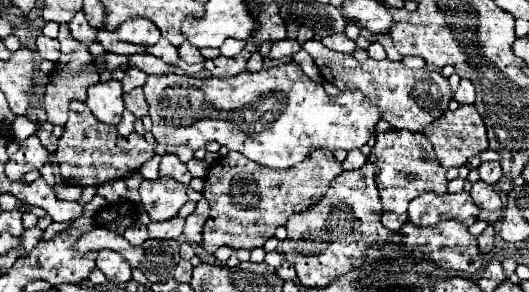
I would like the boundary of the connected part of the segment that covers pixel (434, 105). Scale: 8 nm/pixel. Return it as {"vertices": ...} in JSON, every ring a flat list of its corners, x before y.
{"vertices":[[309,40,303,48,311,54,313,62,319,66,321,76,337,86,339,90,359,90,369,100,373,100,383,110,383,120,387,120,393,128,409,128,411,132,421,132,429,126,441,112,447,112,449,96,449,82,435,70,411,70,399,62,391,60,365,60,357,62,351,54,341,54,325,48,319,40]]}

